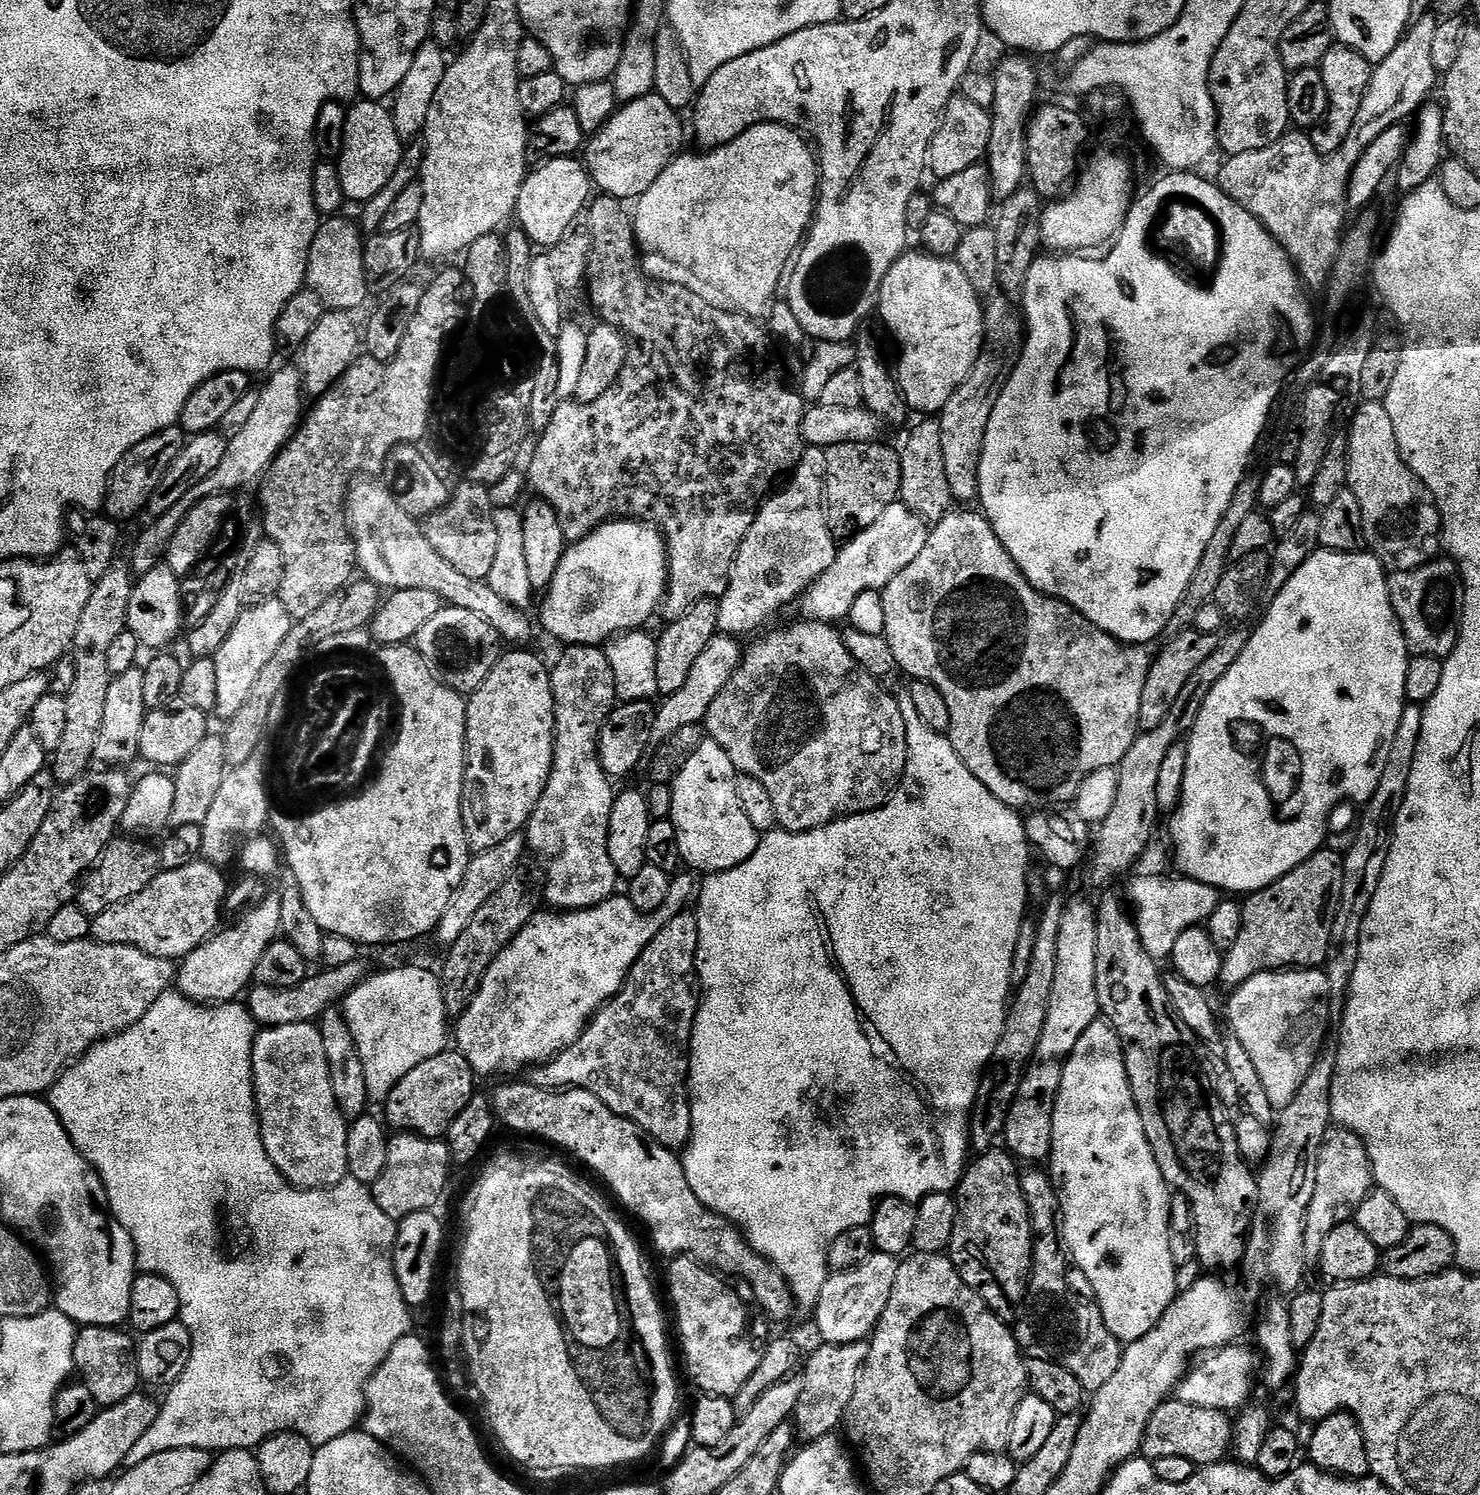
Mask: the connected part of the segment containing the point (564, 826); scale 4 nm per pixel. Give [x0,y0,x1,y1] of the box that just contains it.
[526,644,618,912]

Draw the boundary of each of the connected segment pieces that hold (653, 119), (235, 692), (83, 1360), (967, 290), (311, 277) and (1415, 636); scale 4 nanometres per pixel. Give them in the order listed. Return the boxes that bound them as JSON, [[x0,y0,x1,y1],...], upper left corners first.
[[586,94,684,202],[214,598,294,722],[74,1327,142,1409],[878,250,984,414],[307,214,370,313],[1388,558,1464,658]]

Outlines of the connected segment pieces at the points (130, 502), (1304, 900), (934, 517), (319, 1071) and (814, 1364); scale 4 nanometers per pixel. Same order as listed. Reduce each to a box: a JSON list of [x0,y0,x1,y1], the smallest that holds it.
[[102,426,185,522],[1219,850,1344,990],[899,418,953,522],[252,1023,349,1188],[794,1340,868,1441]]

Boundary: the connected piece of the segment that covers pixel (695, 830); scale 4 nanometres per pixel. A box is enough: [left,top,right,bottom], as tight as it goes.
[672,738,762,874]

